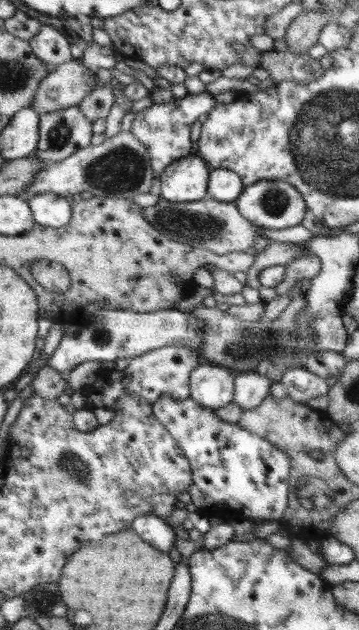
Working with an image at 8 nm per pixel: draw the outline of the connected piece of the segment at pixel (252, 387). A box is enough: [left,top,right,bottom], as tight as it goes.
[233,370,272,411]

